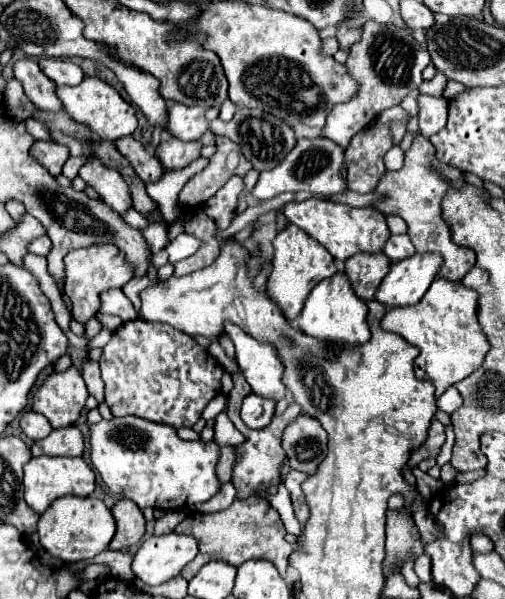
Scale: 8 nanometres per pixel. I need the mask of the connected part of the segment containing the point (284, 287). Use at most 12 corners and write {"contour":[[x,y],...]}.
{"contour":[[296,225],[278,233],[268,295],[292,323],[334,259]]}

